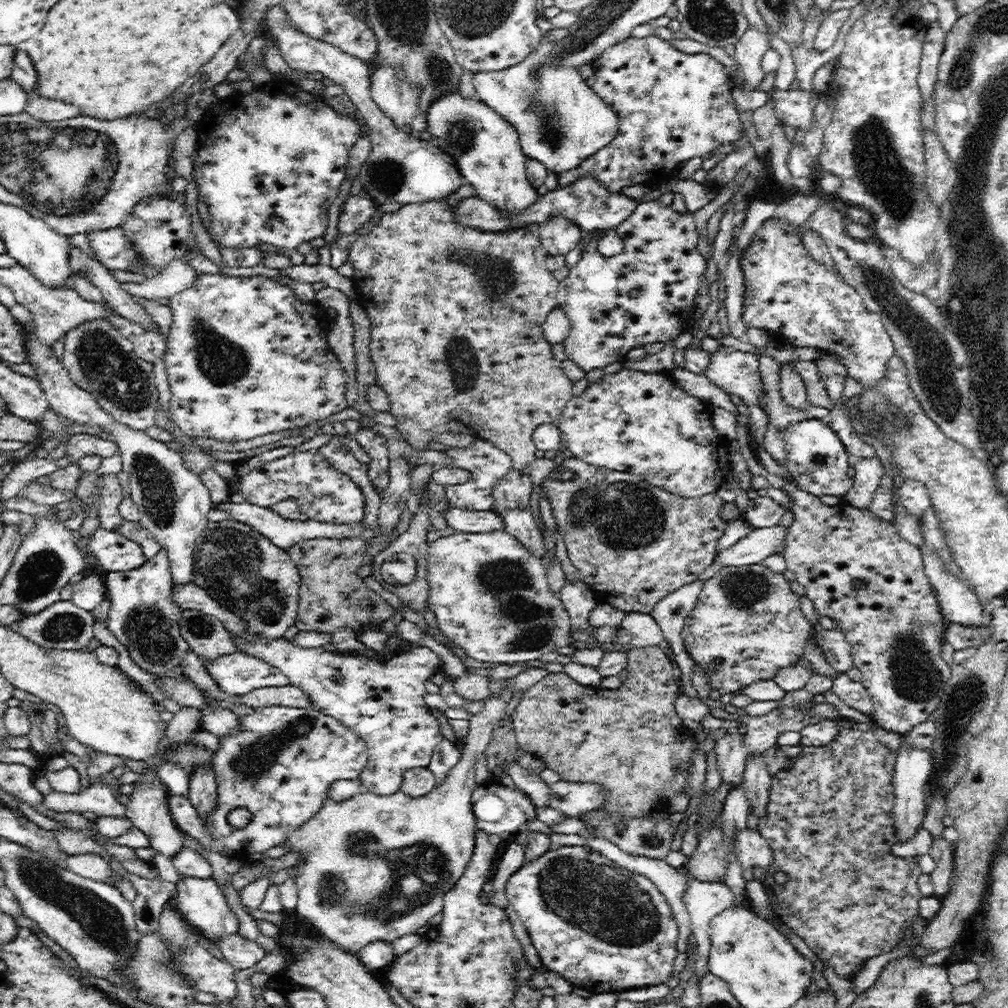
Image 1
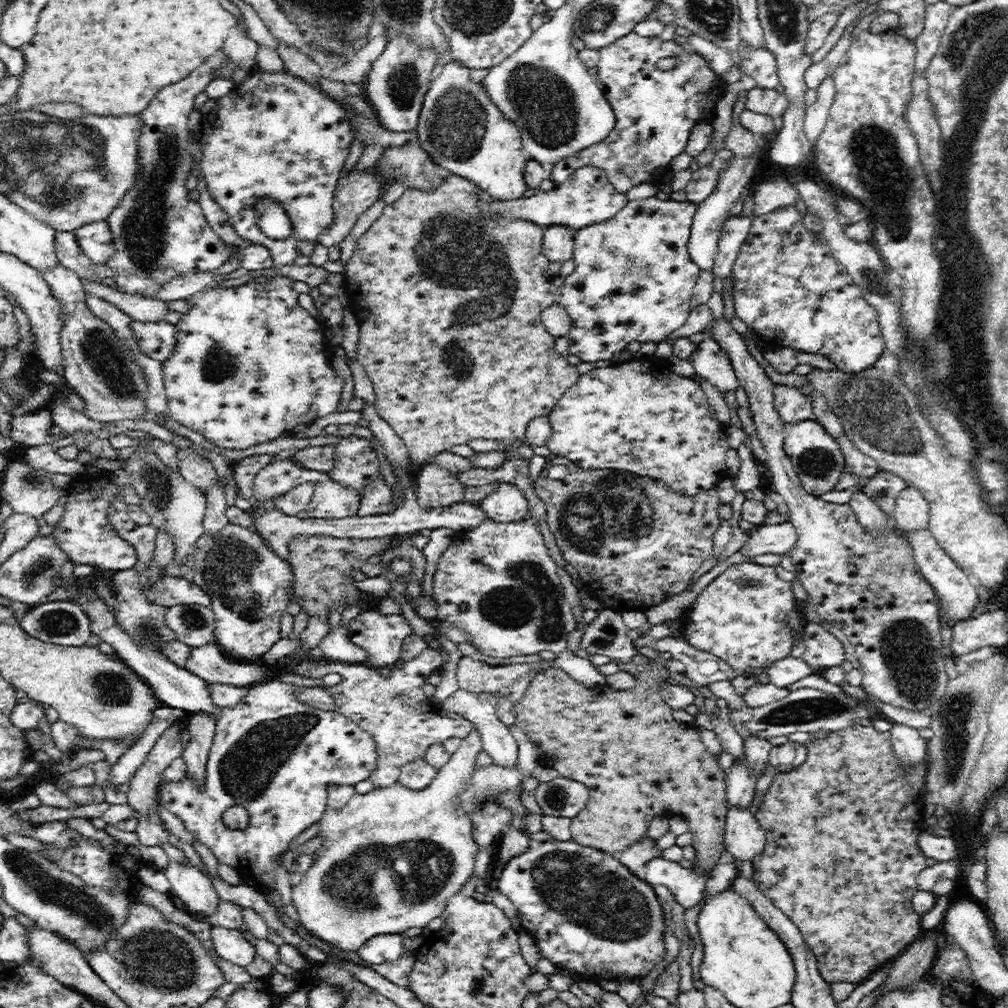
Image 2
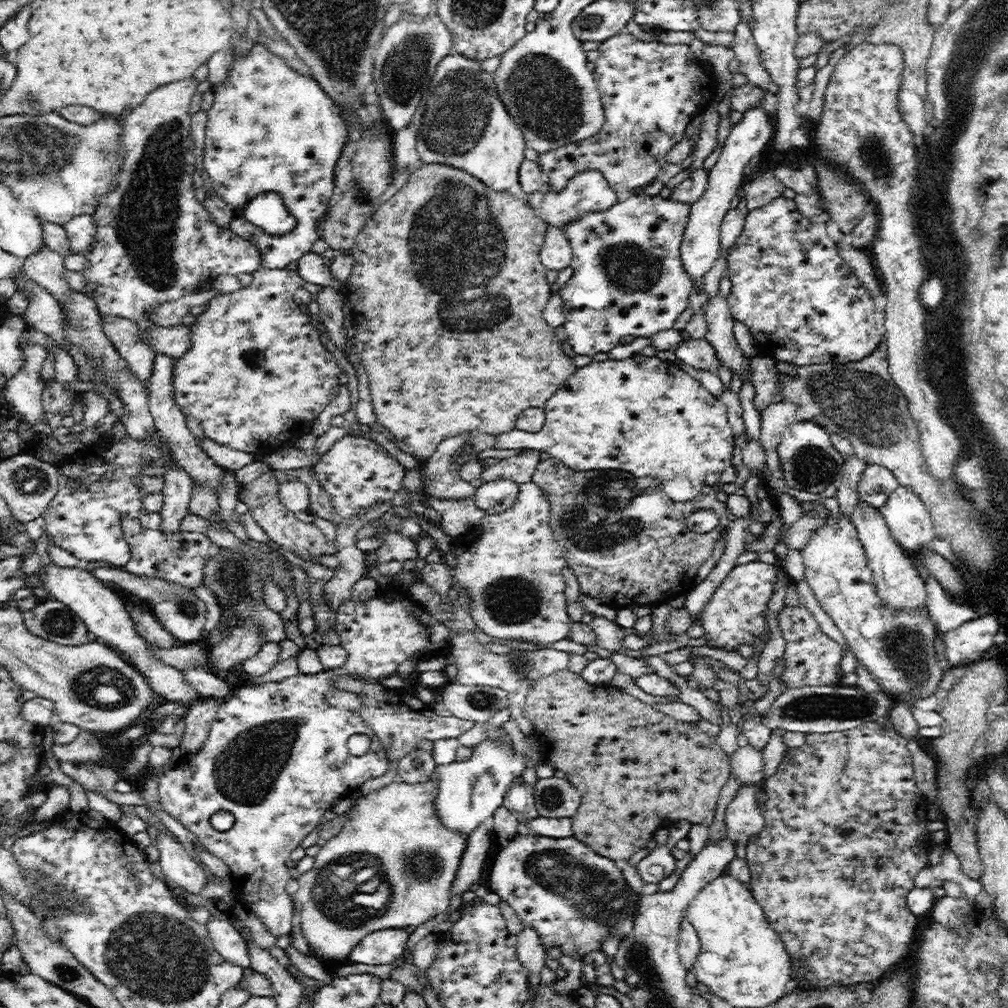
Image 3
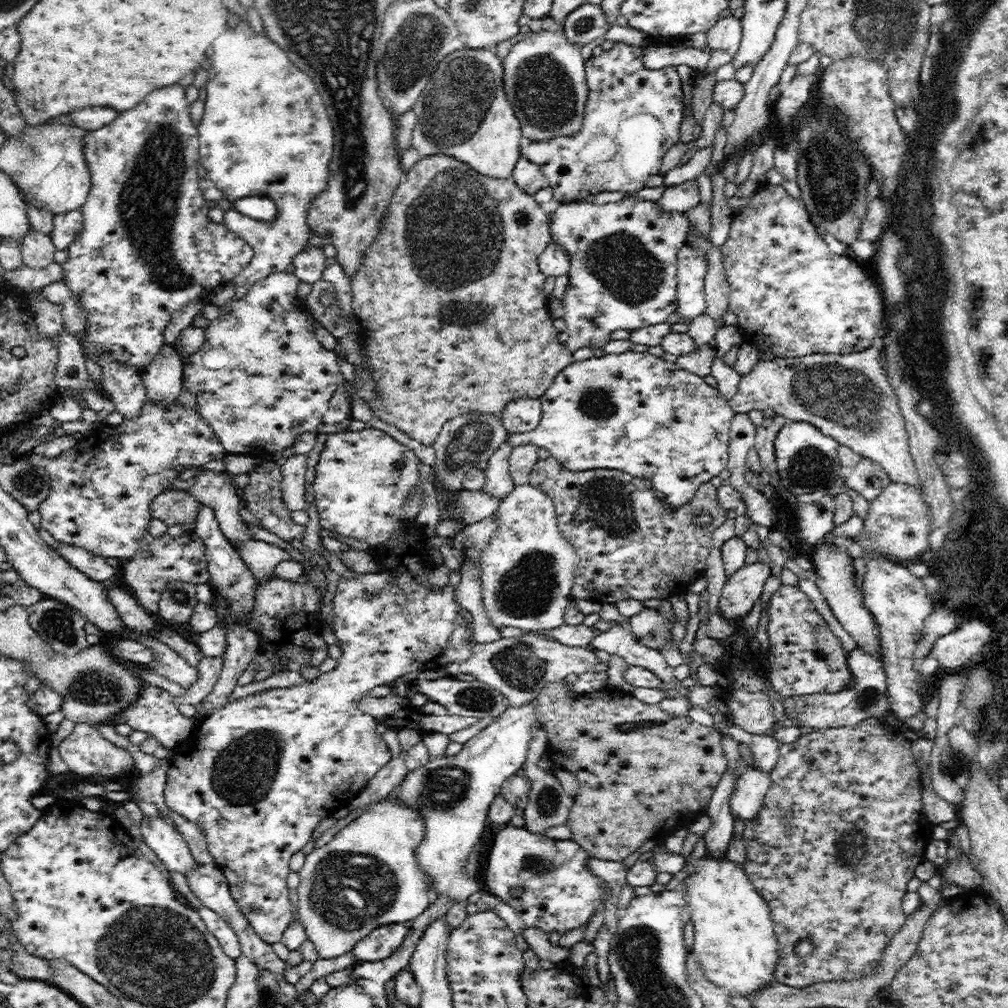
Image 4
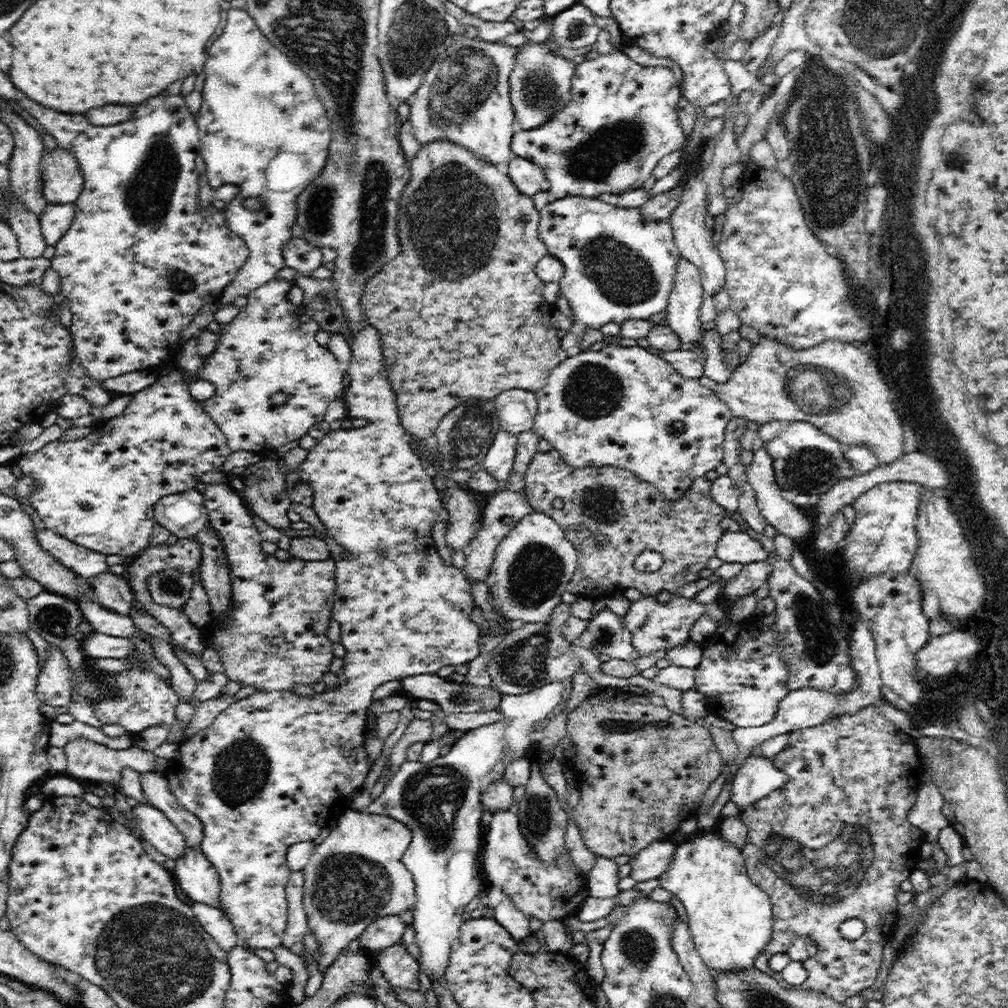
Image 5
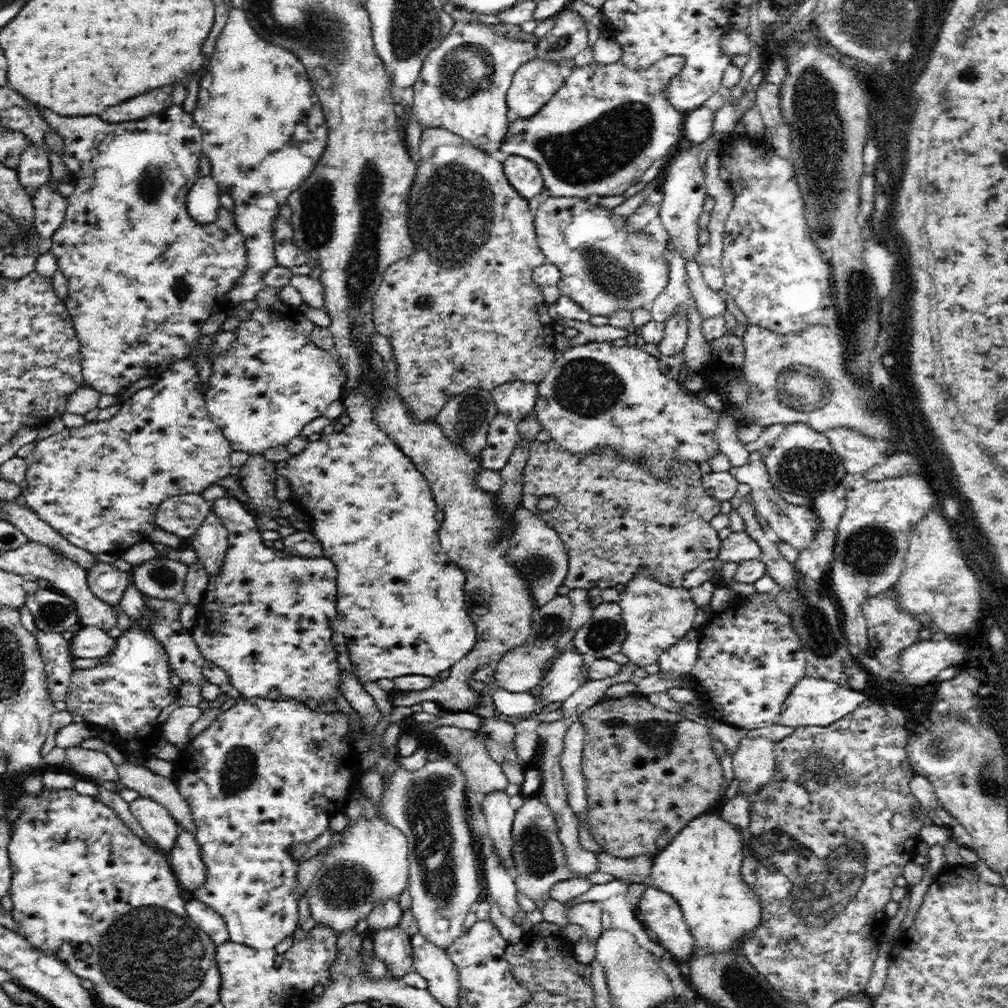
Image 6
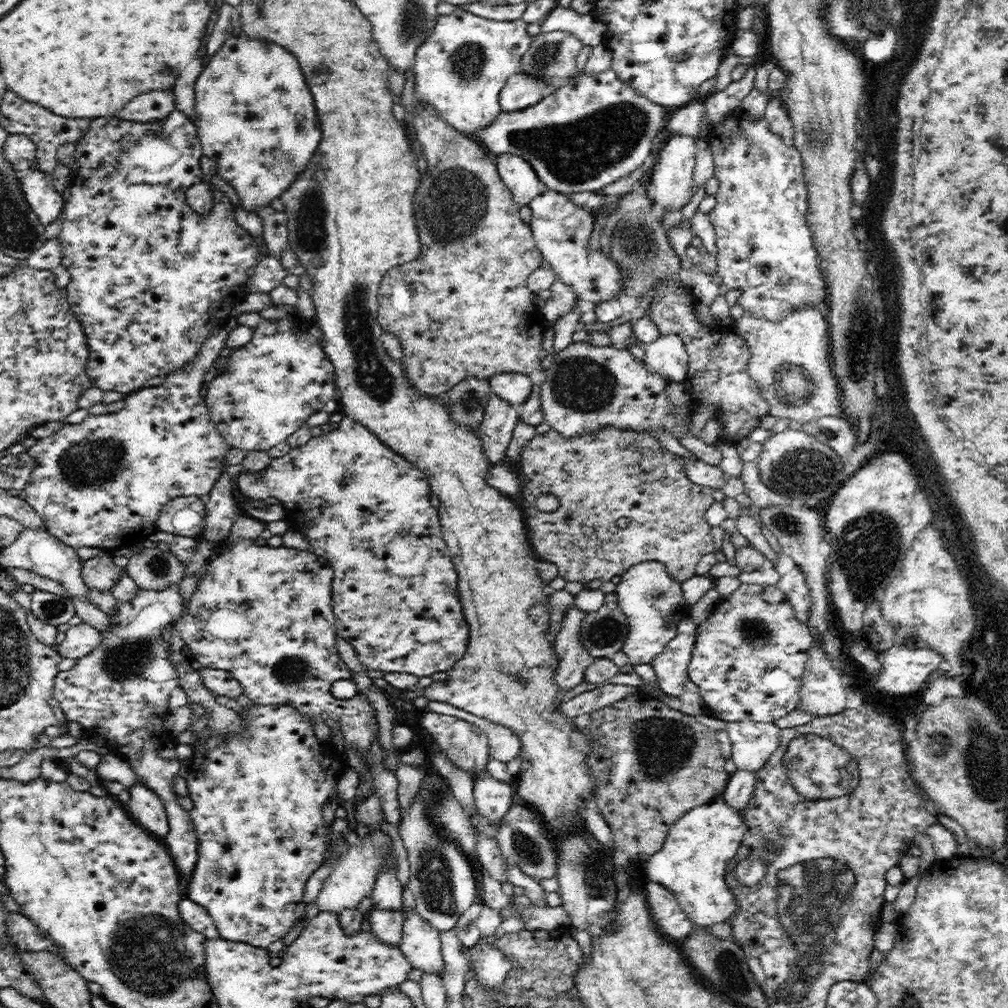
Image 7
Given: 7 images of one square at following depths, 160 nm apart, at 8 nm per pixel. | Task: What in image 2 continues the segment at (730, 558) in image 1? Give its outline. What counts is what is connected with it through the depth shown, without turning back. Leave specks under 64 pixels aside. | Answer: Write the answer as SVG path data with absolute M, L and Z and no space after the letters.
M788 521L774 525L760 525L750 529L738 554L742 560L752 561L764 554L782 554L795 544L795 528Z

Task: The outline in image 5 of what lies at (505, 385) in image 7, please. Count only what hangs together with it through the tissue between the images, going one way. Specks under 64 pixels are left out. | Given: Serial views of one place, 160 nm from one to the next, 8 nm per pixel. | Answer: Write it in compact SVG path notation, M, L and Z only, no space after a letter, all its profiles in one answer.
M520 389L506 390L494 402L501 428L517 438L532 431L537 416L538 401L535 394Z

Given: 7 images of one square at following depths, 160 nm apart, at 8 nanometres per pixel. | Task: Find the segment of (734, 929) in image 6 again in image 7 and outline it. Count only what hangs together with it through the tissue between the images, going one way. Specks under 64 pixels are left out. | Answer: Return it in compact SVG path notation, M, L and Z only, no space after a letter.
M721 794L708 805L689 810L670 829L665 845L645 860L646 879L670 890L696 929L707 930L712 924L736 921L742 903L726 881L726 870L738 854L745 834L742 815L726 805Z

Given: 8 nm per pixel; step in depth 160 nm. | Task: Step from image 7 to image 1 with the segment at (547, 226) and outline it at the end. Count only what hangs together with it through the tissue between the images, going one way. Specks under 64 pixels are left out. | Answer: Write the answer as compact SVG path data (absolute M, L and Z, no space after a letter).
M658 200L645 201L639 203L637 211L629 218L628 221L618 226L616 229L623 240L623 250L619 254L612 257L604 257L598 251L598 243L596 239L590 240L585 246L585 250L580 260L571 268L569 268L568 276L559 282L559 289L557 292L558 308L568 317L571 324L571 331L568 338L564 340L564 350L566 359L570 362L574 362L578 368L582 368L585 374L592 372L592 370L602 370L614 362L625 362L629 352L636 347L644 346L646 344L652 344L652 342L666 342L670 340L670 336L678 334L682 328L682 320L688 318L688 314L692 312L691 302L696 296L700 277L704 268L706 268L706 257L699 250L700 235L696 231L695 224L693 223L693 215L680 216L674 209L670 207L663 207Z

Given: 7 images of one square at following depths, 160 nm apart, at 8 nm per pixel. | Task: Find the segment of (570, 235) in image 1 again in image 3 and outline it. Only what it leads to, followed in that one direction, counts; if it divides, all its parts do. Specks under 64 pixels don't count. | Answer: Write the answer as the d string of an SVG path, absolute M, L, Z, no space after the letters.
M548 227L539 255L549 270L562 270L571 264L573 248L564 229Z

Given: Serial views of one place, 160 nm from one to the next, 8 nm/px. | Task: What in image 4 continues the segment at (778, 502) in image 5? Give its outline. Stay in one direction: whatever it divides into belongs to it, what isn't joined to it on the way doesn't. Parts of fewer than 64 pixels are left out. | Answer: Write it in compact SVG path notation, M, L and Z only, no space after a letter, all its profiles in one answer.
M778 413L770 418L765 418L760 422L760 426L756 427L757 434L755 437L756 450L760 453L762 465L764 465L764 474L762 474L763 491L767 497L775 494L774 485L769 478L769 471L777 468L776 456L776 440L780 430L788 424L788 419L784 415Z

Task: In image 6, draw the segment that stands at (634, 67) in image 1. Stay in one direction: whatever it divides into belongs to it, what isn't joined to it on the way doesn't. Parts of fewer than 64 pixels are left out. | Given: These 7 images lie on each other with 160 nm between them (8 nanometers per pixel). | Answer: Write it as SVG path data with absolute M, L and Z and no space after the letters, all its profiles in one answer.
M674 55L661 58L654 61L650 67L646 69L634 69L628 67L623 59L618 59L616 62L606 63L593 60L586 66L574 66L572 74L568 76L568 80L565 81L564 86L553 96L553 99L548 102L542 110L538 111L538 114L532 117L528 121L515 120L509 126L509 132L505 136L505 141L502 143L501 152L504 156L518 155L524 158L529 158L532 162L535 162L541 170L544 177L545 188L547 196L552 197L570 197L578 196L587 198L596 193L601 198L609 196L620 196L628 190L629 186L634 186L637 182L640 182L646 174L646 170L656 162L658 159L662 159L664 156L670 154L674 150L674 146L682 140L682 137L686 134L683 132L685 125L686 113L677 109L672 102L669 101L668 90L671 82L674 78L678 77L678 74L683 70L683 58Z

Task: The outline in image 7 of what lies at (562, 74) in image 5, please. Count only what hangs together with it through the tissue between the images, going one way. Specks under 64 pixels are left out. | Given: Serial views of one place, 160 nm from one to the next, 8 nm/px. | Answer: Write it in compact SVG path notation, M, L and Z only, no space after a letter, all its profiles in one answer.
M518 70L512 73L501 90L499 103L504 112L523 111L537 105L550 88L550 79L534 72Z

